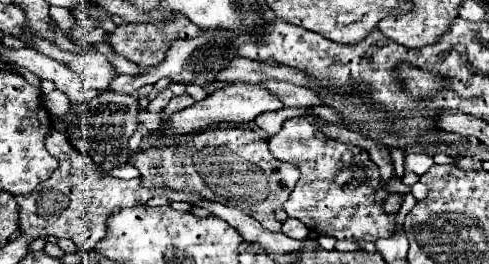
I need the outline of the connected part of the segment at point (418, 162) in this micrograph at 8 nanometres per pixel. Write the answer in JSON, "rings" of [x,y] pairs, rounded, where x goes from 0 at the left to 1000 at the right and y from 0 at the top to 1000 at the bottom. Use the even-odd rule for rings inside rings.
{"rings":[[[861,580],[830,583],[826,606],[828,644],[879,640],[888,625],[883,591]]]}

